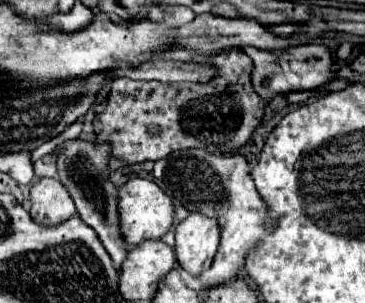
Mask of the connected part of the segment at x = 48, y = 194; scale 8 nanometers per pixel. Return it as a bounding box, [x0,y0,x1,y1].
[30,178,76,226]

